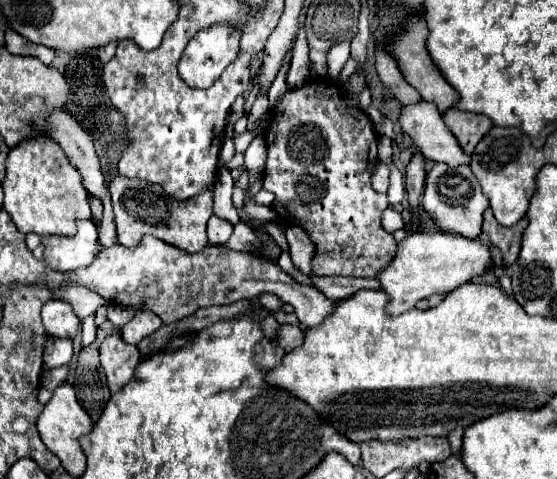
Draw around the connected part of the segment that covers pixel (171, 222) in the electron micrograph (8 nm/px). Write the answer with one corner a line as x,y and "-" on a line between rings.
116,177
110,181
110,195
116,215
116,231
118,231
118,243
124,247
136,247
144,235
154,235
160,241
184,249
186,253
198,253
208,245
206,237
206,223
212,215
212,203
214,193
202,191
200,195
194,195
192,199
168,199
164,207
164,189
154,183
146,183
142,179
128,179
128,177

